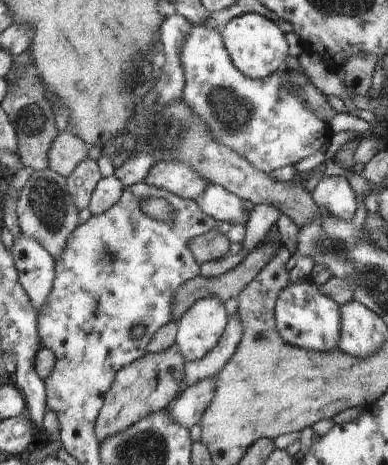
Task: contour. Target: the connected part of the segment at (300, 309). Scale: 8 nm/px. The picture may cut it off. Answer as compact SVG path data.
M301 282L285 286L275 300L274 315L277 328L283 342L305 348L311 352L333 352L337 349L339 338L342 338L341 306L323 294L321 285L314 282Z

